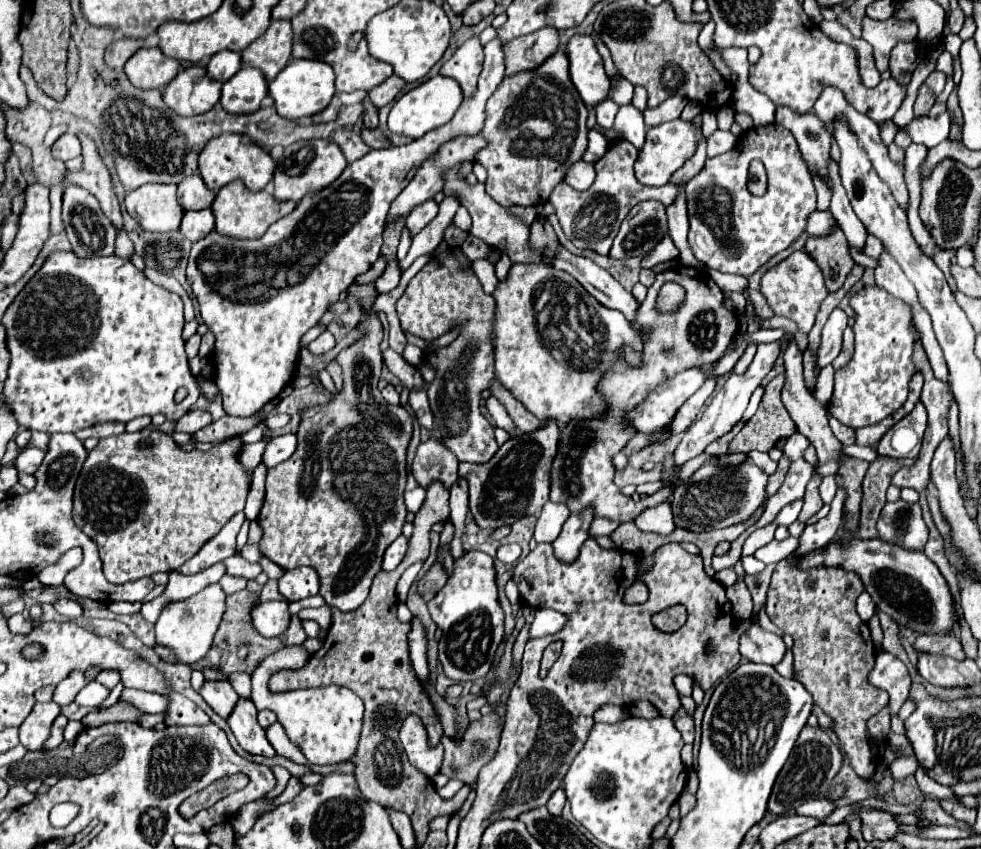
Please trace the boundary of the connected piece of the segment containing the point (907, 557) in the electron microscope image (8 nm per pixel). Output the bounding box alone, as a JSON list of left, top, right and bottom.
[801,539,961,635]

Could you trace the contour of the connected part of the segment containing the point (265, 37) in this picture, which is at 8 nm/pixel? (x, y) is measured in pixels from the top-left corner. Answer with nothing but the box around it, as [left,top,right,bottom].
[241,19,291,81]

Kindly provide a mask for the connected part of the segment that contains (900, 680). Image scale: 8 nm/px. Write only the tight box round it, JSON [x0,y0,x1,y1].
[867,651,911,715]

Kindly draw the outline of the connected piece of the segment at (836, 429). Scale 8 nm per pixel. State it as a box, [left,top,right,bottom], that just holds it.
[829,415,855,445]

